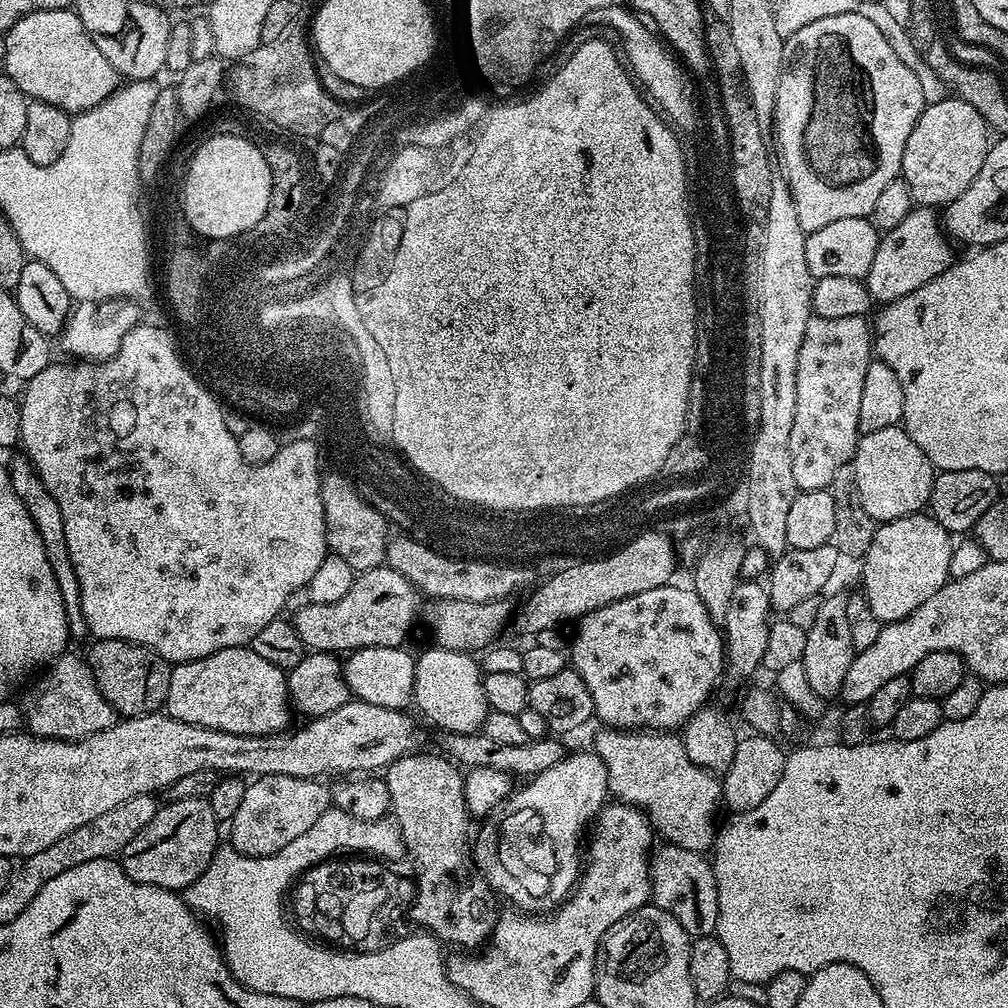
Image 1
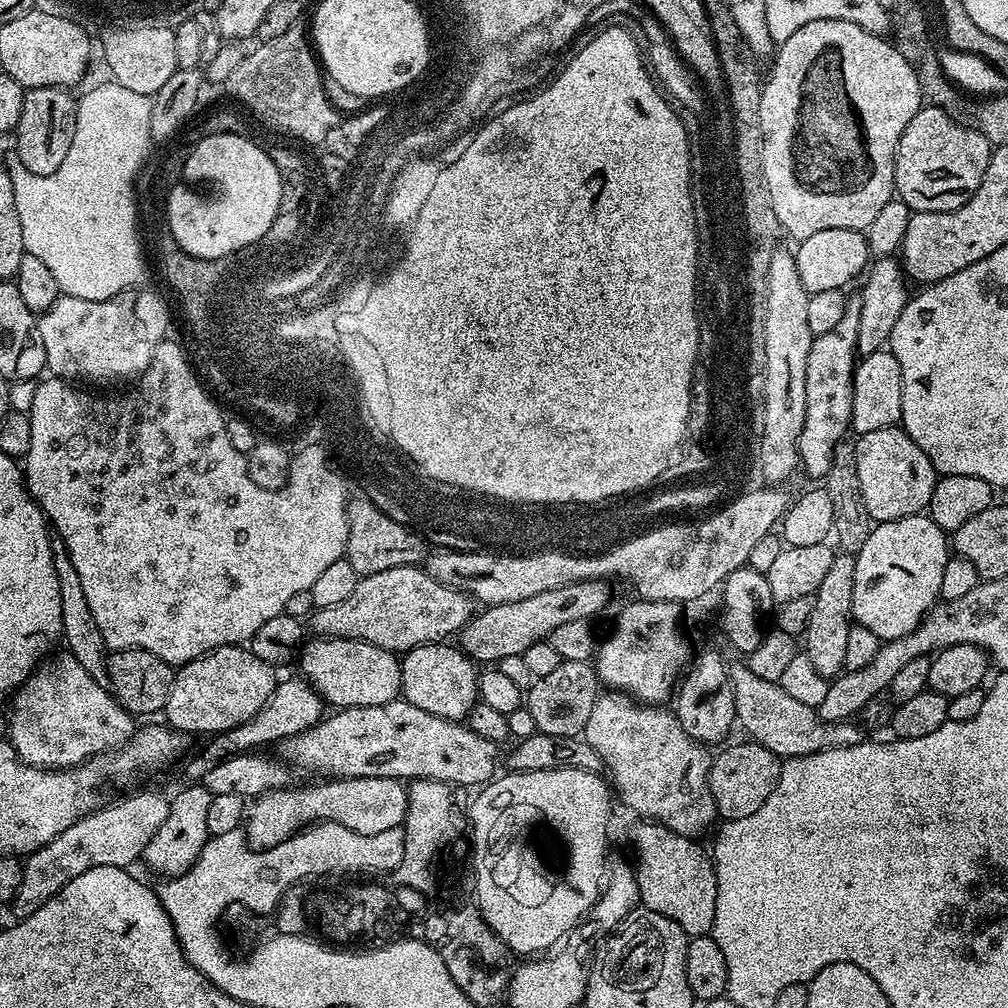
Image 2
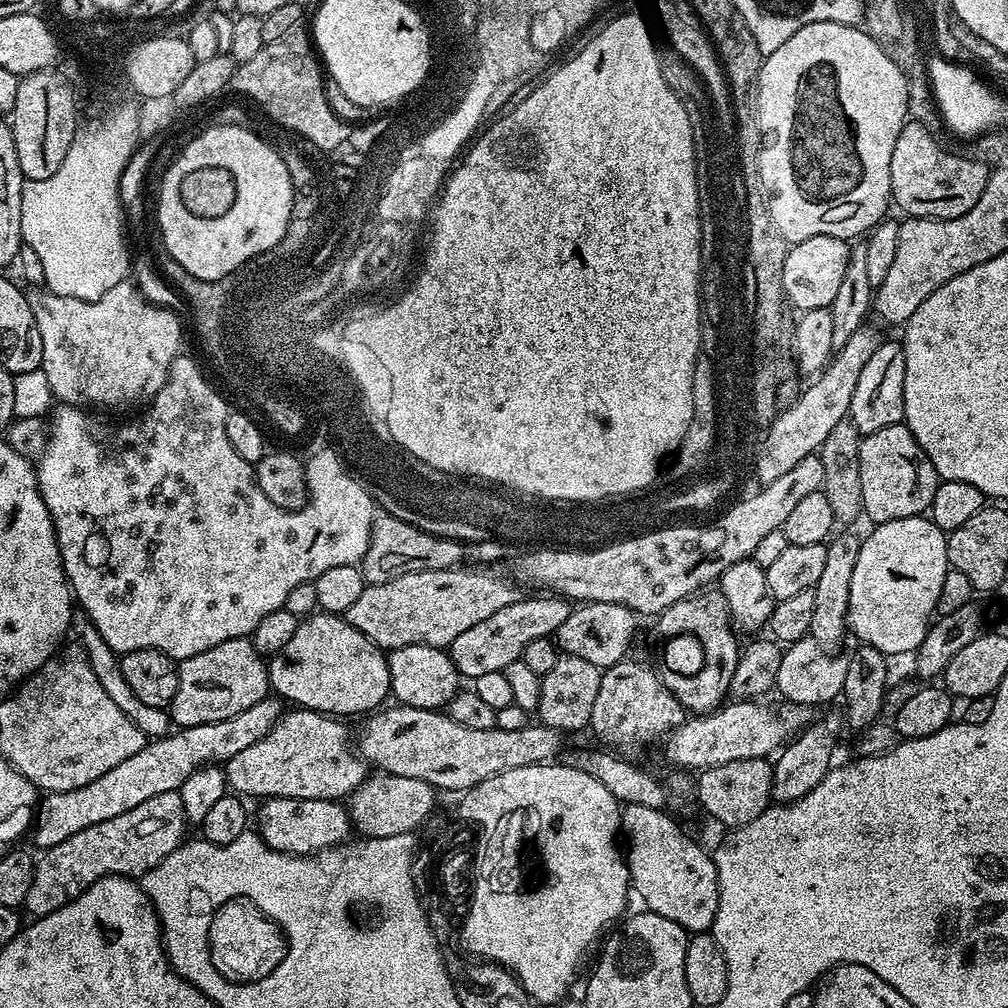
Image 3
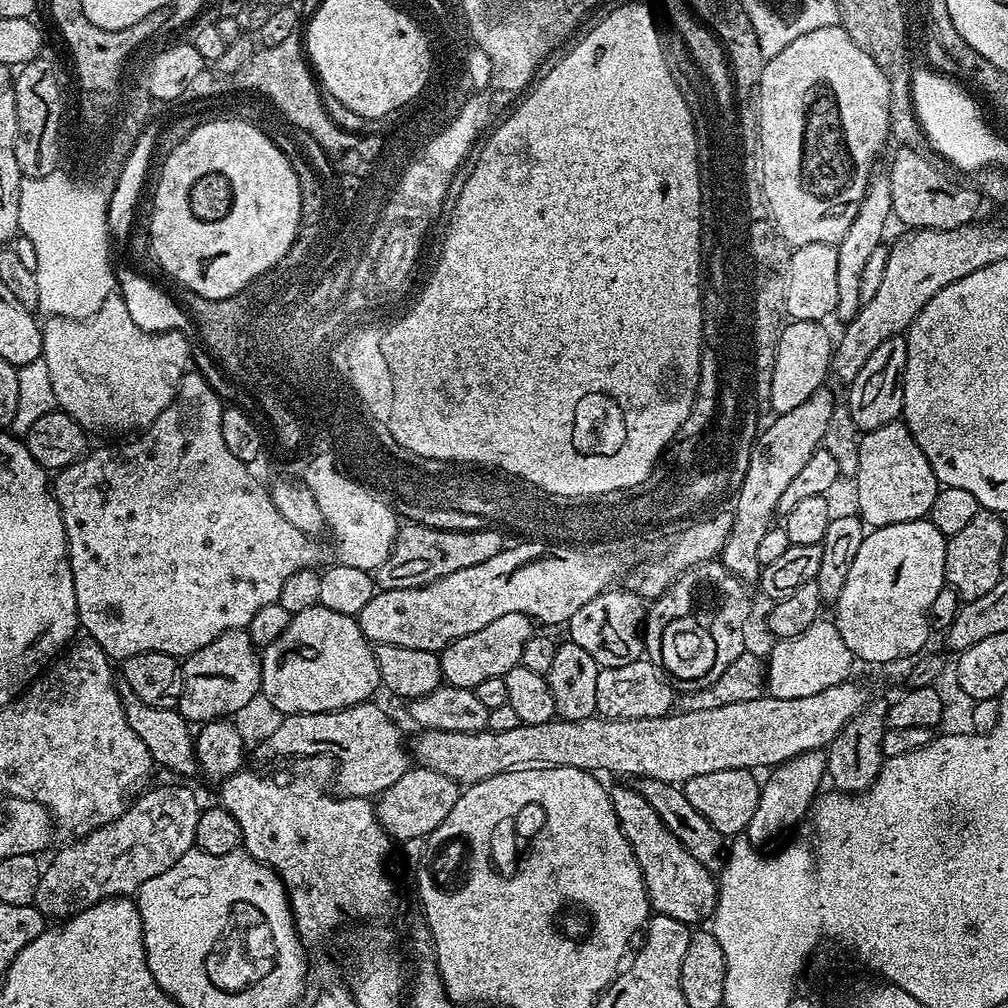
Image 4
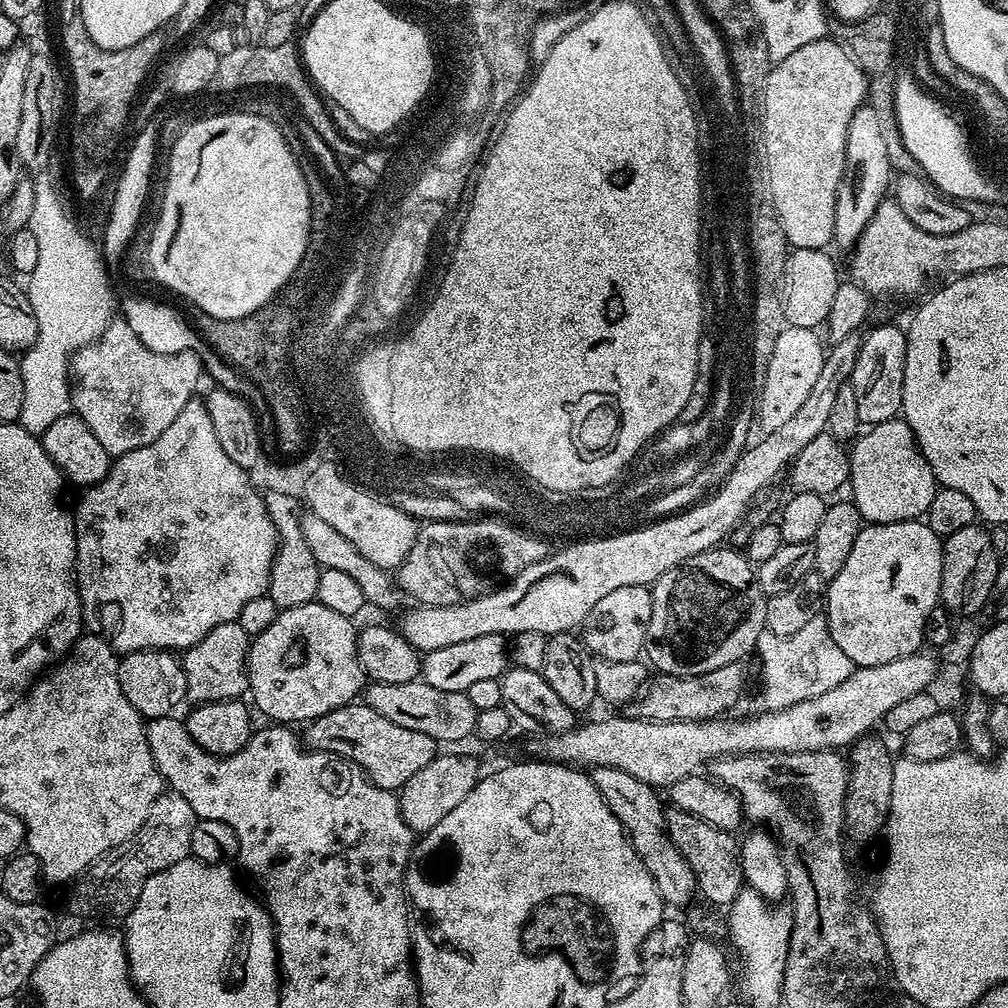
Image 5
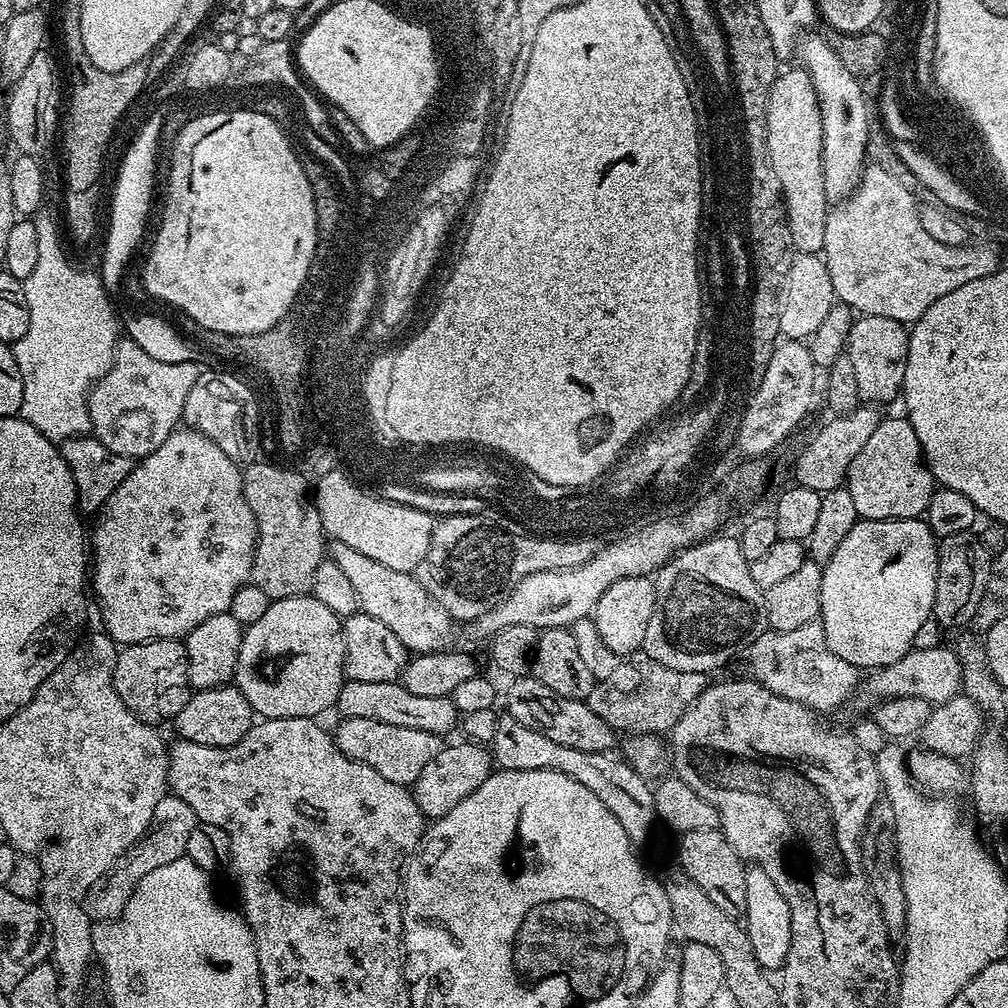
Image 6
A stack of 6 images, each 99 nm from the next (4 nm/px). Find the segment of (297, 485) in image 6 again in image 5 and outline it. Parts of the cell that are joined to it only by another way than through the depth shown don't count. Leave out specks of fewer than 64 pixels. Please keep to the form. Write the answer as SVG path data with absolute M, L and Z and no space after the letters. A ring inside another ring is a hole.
M267 493L264 496L264 504L274 522L278 537L276 558L272 562L266 595L282 610L311 604L318 594L321 566L314 558L314 554L310 554L310 546L306 546L306 538L302 538L301 513L296 512L296 501L298 500L295 495L286 493Z

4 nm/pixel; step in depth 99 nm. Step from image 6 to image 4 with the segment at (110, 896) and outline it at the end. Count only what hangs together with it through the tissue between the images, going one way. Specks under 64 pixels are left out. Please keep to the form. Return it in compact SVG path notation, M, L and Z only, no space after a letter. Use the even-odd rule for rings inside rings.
M176 783L180 784L164 784L161 788L150 789L137 800L135 797L118 819L100 828L93 828L87 836L75 842L68 842L49 864L43 865L34 901L36 909L46 918L52 919L53 916L53 921L63 922L69 916L77 916L82 910L109 900L112 896L131 897L140 891L142 882L158 878L162 870L170 870L178 858L193 851L202 804L196 801L195 794L184 785L187 783Z

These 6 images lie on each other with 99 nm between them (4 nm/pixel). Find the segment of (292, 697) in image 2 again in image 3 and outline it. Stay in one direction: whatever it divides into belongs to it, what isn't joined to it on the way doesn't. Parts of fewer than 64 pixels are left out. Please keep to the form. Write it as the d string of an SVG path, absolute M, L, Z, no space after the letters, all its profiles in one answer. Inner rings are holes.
M265 698L254 702L250 710L234 714L234 718L222 718L222 722L206 722L202 726L177 727L167 736L149 739L138 754L126 758L126 762L120 762L114 770L106 770L102 778L94 778L94 782L78 790L47 793L35 805L30 840L32 836L40 850L47 850L58 846L58 842L66 842L66 838L78 834L78 830L98 826L98 822L106 822L106 818L118 818L118 814L126 814L126 810L142 806L146 798L179 792L182 782L186 782L186 778L199 768L223 765L224 761L234 758L238 750L246 750L246 746L270 734L281 715L281 701Z

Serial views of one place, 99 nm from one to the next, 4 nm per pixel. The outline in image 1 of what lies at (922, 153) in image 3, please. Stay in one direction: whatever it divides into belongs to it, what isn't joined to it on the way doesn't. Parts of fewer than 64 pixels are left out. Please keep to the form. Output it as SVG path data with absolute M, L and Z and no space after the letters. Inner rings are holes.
M945 98L925 107L914 122L900 167L913 201L920 206L946 206L954 202L974 182L990 147L988 123L970 102Z

